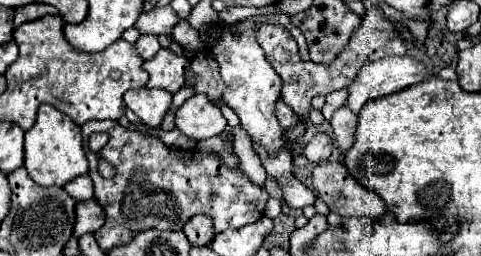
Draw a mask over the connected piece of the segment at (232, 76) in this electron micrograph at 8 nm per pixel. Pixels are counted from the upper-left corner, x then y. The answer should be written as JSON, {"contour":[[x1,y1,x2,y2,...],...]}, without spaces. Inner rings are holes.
{"contour":[[257,18,243,20,231,26,219,26,221,40,211,48,211,54,219,62,221,76,227,84,223,100,235,110,235,114,241,120,241,128,249,134,249,138,257,142,261,148,265,148,267,154,275,156,277,152,289,146,285,128,281,128,273,110,275,102,281,96,281,76,277,76,271,64,265,60,265,52,255,40,255,30,253,30,255,24,259,24]]}

